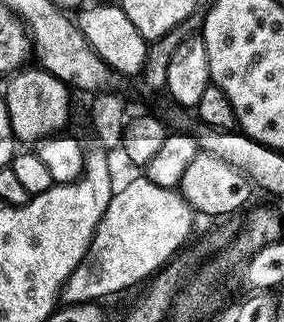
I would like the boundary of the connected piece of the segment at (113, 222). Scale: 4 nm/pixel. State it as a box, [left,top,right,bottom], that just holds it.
[62,177,196,305]

